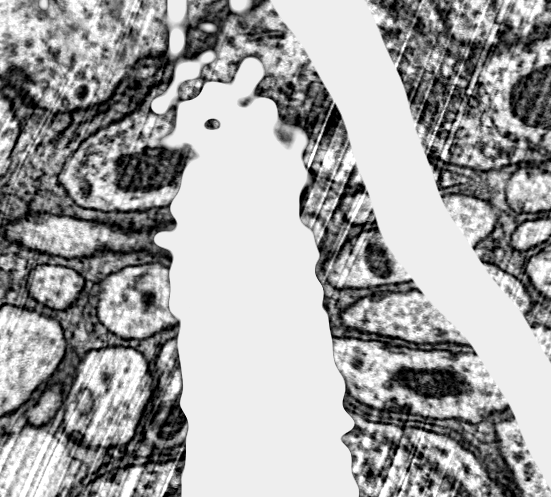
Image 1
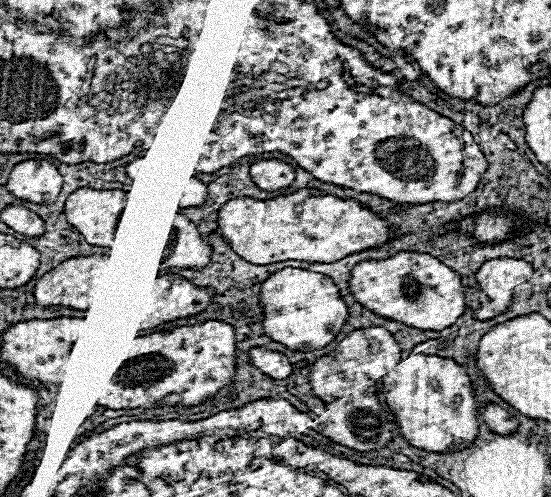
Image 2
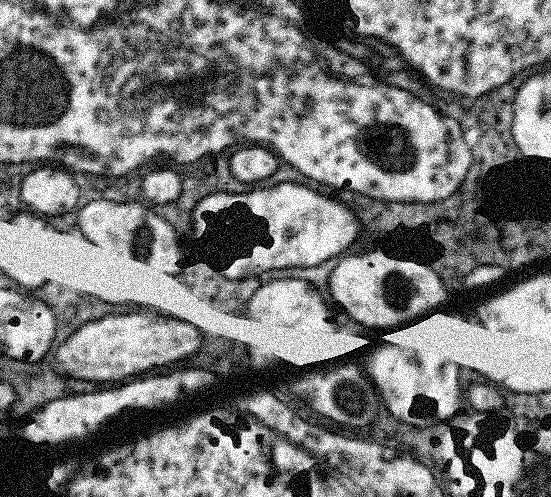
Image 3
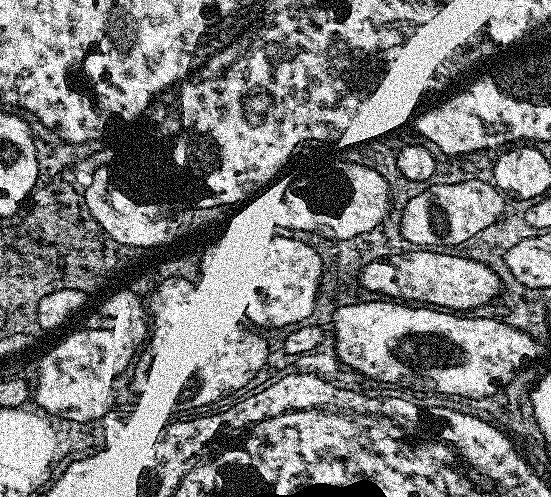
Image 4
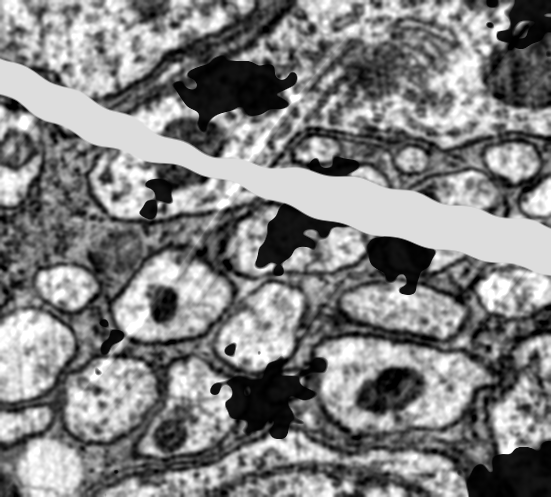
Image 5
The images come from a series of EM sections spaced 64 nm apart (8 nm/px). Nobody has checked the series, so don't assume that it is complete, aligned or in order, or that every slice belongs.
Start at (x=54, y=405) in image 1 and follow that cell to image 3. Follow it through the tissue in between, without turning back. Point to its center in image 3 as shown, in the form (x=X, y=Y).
(x=482, y=398)

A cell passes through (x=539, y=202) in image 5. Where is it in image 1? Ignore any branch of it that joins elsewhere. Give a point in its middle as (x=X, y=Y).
(x=529, y=234)

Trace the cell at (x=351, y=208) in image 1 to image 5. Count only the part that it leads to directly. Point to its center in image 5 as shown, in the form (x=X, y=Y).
(x=411, y=160)

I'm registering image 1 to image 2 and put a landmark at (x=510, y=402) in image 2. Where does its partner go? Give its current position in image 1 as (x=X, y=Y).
(x=31, y=394)

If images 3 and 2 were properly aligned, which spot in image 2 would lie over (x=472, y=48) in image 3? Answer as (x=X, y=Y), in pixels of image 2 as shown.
(x=478, y=65)

